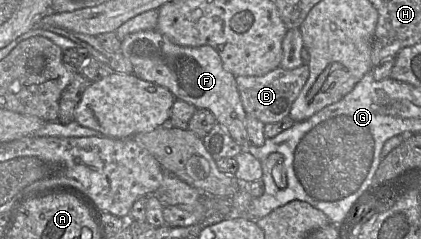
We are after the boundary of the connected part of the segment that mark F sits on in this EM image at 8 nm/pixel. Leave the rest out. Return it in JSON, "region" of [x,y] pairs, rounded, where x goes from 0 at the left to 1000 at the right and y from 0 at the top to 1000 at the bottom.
{"region":[[[368,121],[304,146],[287,172],[285,218],[309,251],[316,310],[328,326],[397,368],[418,414],[456,435],[468,456],[501,464],[515,515],[575,615],[575,632],[599,607],[584,544],[587,477],[561,318],[532,285],[520,226],[501,192],[428,192]]]}

